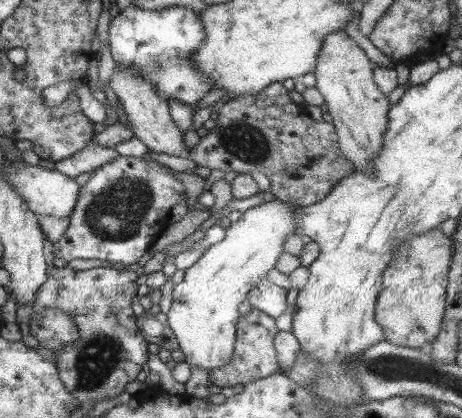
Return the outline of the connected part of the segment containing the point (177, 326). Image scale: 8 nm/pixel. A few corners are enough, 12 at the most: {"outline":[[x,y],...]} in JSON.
{"outline":[[297,205],[244,211],[174,285],[178,356],[230,360],[238,306],[276,267]]}

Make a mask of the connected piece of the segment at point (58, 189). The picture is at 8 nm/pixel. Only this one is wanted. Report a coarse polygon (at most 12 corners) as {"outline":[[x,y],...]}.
{"outline":[[2,169],[37,216],[72,215],[80,187],[55,169]]}

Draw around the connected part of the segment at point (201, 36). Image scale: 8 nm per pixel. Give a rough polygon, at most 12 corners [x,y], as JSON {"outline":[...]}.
{"outline":[[130,5],[109,26],[117,66],[191,107],[214,81],[191,56],[200,13]]}

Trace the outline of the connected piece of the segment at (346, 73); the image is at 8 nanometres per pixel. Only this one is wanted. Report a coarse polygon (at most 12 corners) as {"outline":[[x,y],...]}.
{"outline":[[344,30],[313,70],[340,152],[362,174],[391,109],[374,67]]}

